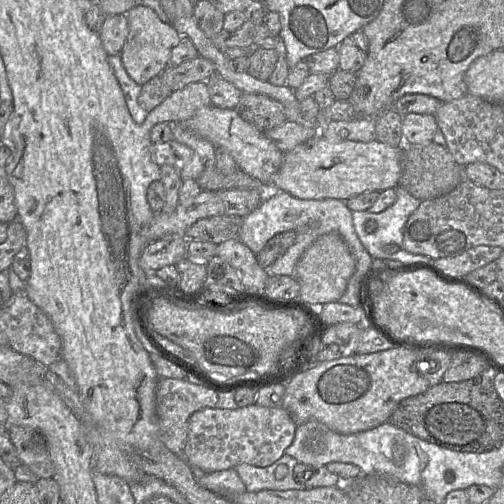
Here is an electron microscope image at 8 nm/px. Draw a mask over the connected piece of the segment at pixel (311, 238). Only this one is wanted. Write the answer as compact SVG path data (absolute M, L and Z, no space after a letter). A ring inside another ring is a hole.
M266 189L266 195L261 204L243 217L238 239L257 255L273 236L286 231L296 233L295 242L282 256L264 268L269 277L279 275L295 276L296 264L309 246L325 234L337 233L350 249L356 264L355 272L348 281L347 289L338 302L353 307L367 302L369 283L366 283L362 277L372 266L372 256L356 234L352 211L348 209L345 201L331 198L319 200L300 199L282 190Z

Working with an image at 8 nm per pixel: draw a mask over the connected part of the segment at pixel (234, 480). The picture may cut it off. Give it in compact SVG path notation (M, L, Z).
M235 468L210 473L195 472L195 477L202 487L228 499L246 492Z

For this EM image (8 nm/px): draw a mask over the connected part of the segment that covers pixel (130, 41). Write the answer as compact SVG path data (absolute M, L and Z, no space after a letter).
M137 4L127 12L128 36L121 52L121 60L128 75L139 85L146 84L169 67L171 51L181 35L171 23L164 23L150 8Z

